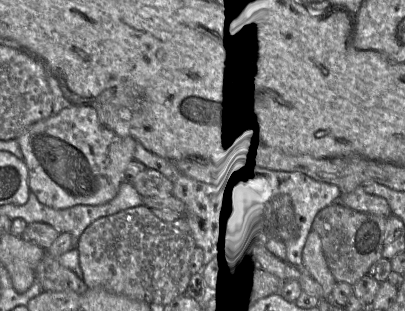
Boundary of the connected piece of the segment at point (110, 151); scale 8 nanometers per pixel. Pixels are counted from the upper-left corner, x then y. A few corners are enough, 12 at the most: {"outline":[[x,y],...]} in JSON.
{"outline":[[70,104],[17,138],[28,184],[63,209],[112,200],[137,141]]}

